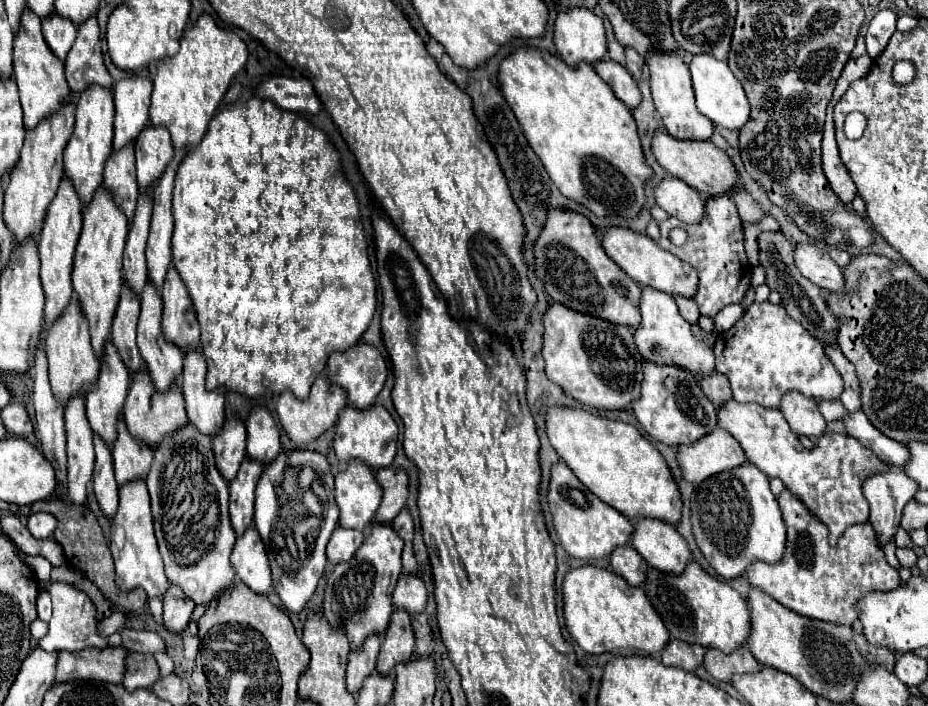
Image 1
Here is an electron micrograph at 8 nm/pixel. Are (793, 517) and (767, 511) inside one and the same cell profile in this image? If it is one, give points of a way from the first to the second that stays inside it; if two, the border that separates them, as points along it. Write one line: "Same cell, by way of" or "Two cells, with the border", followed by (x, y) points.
Two cells, with the border (745, 573), (747, 568), (753, 562), (757, 562), (757, 560), (766, 563), (777, 563), (784, 556), (787, 529), (778, 498)

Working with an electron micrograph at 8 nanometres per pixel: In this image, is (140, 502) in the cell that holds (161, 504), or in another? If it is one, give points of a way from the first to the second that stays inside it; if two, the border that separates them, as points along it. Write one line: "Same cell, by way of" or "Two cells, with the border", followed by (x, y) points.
Two cells, with the border (146, 482), (147, 490), (151, 499), (151, 514), (153, 517), (155, 536), (157, 539), (160, 555), (163, 559), (165, 574), (168, 578), (169, 584)

